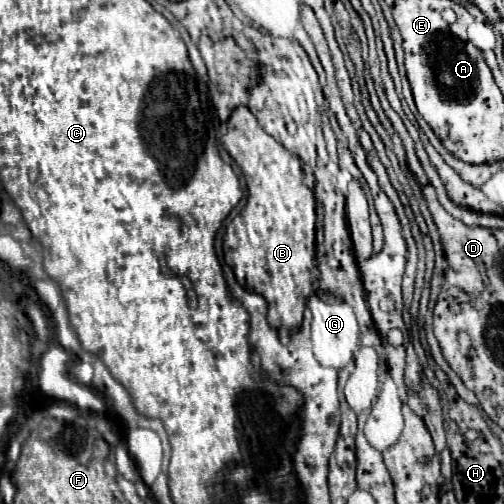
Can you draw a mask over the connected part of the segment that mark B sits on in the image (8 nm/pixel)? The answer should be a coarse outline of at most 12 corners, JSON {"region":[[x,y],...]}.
{"region":[[237,107],[220,142],[247,205],[224,260],[295,331],[313,291],[299,157]]}

